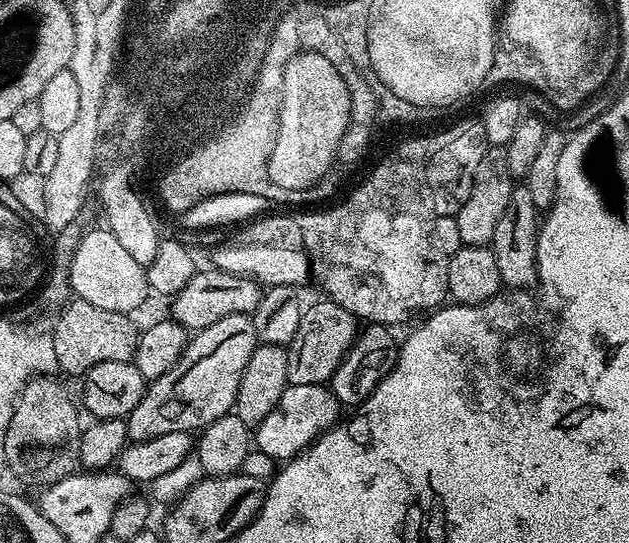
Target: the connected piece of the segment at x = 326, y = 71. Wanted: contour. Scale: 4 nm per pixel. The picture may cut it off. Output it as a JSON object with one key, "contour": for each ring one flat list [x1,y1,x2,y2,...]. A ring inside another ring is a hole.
{"contour":[[307,51,302,58,294,59,281,86,279,125,283,131,271,165,281,187,290,193,303,193,316,176,326,180,350,123,351,97,337,69,318,52]]}

